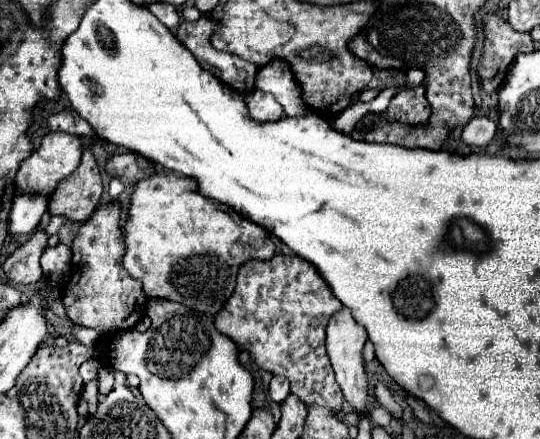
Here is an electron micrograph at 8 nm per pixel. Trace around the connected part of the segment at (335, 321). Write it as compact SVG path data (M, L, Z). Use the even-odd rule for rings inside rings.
M348 309L338 311L326 327L326 349L328 349L332 369L336 373L336 381L344 393L344 399L358 413L366 413L366 397L368 397L368 377L366 377L366 369L364 369L364 359L362 359L362 349L364 349L366 339L368 339L366 329L360 327L352 319L352 313Z

